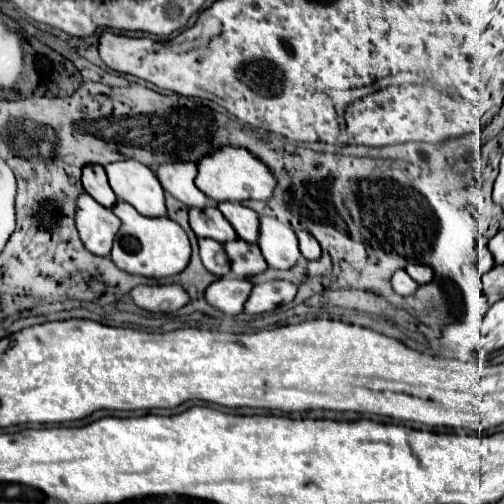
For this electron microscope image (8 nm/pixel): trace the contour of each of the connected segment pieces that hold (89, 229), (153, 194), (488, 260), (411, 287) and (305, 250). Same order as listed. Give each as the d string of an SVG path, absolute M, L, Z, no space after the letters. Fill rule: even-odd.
M87 193L77 197L75 225L83 245L95 255L109 255L113 239L121 227L121 221L111 209L99 205Z
M125 159L105 165L105 171L117 199L127 201L145 217L167 215L165 191L149 167Z
M479 239L479 263L477 263L477 267L479 267L481 273L491 271L493 265L495 265L493 255L491 255L489 249L487 249L487 241L489 241L489 239Z
M399 269L399 271L393 275L391 285L393 285L393 289L395 289L399 295L413 295L413 293L417 291L417 287L419 287L419 283L415 283L403 269Z
M297 231L297 239L299 239L299 247L301 247L301 253L305 259L317 259L321 255L321 247L311 233Z

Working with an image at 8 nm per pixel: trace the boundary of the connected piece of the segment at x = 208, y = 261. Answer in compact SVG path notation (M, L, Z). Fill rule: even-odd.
M199 239L199 253L201 253L203 265L211 273L215 273L219 277L227 277L231 273L227 255L223 251L223 245L217 243L215 239Z

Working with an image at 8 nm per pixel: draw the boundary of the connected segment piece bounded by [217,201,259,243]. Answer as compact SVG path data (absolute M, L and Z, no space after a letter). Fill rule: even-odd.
M223 201L217 207L225 215L225 219L233 225L233 229L237 231L237 235L241 239L245 239L247 243L257 243L259 215L253 209L241 205L241 203L231 203L231 201Z

